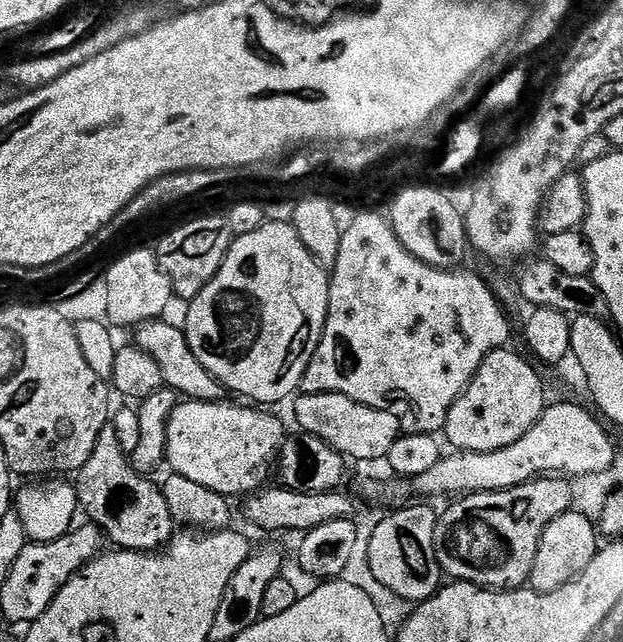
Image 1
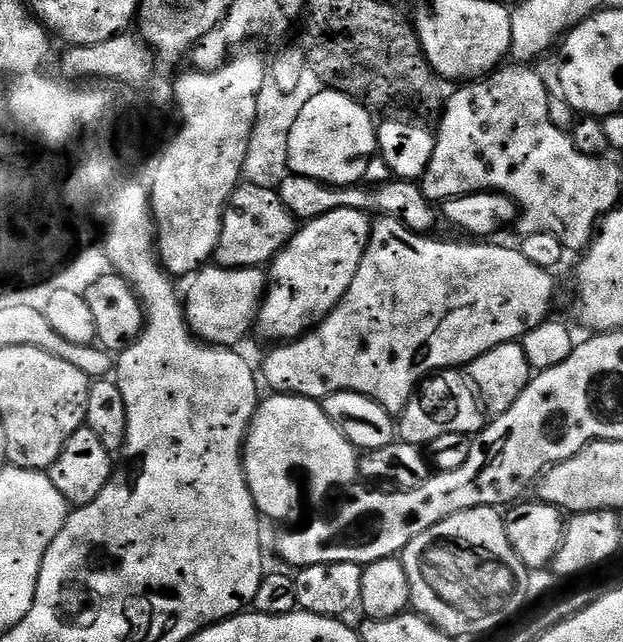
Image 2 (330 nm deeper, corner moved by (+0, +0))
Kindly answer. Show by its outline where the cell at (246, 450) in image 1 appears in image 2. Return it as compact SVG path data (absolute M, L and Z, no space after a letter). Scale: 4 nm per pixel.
M268 394L256 405L256 413L248 424L248 437L244 440L244 473L248 479L248 489L254 498L261 517L272 520L288 520L296 512L303 496L320 500L331 488L348 484L357 479L360 471L358 450L334 426L334 422L324 412L323 403L305 396L285 396Z

